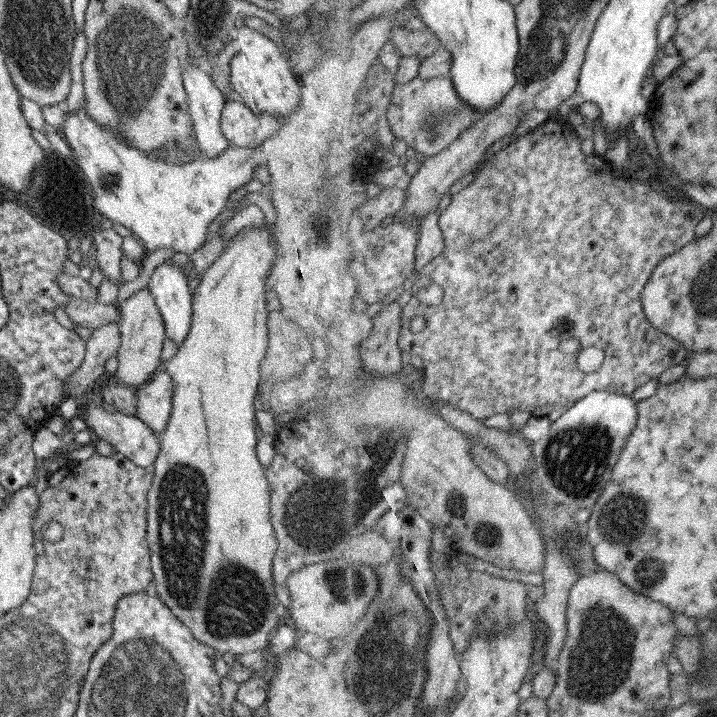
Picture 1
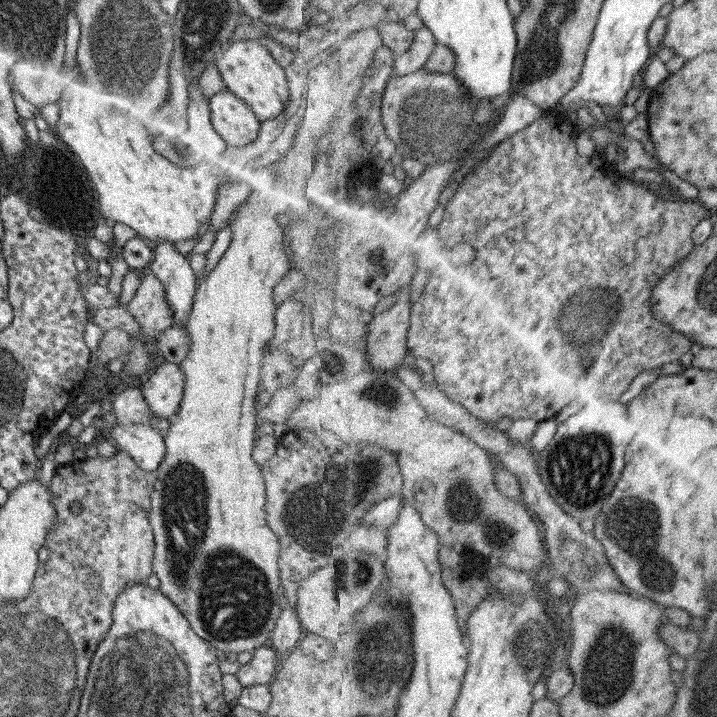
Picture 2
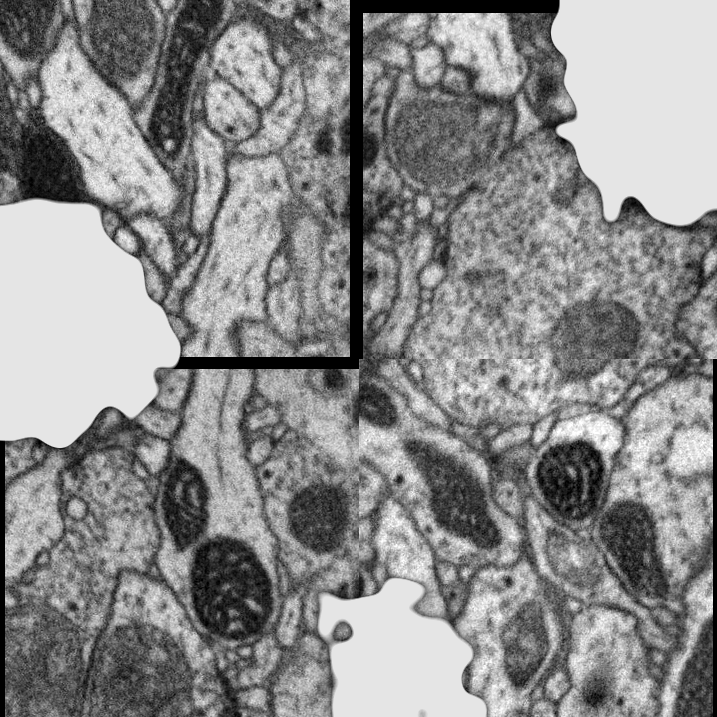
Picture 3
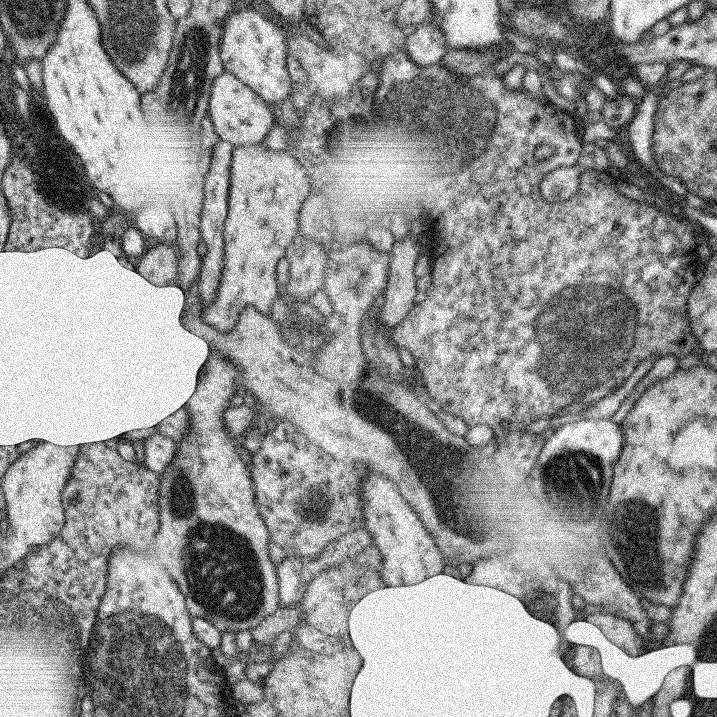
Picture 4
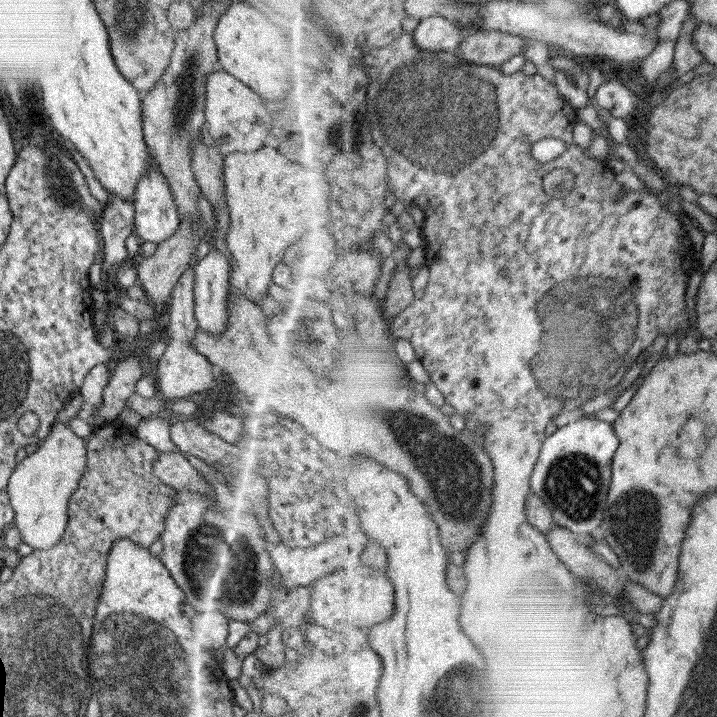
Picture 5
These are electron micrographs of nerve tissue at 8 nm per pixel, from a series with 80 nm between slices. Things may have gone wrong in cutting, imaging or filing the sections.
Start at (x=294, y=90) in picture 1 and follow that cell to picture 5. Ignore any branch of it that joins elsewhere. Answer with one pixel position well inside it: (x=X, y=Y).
(x=248, y=46)

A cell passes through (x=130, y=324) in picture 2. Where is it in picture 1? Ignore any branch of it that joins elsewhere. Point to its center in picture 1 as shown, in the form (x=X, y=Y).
(x=92, y=316)

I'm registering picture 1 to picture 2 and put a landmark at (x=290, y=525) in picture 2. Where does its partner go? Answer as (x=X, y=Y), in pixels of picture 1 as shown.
(x=289, y=524)

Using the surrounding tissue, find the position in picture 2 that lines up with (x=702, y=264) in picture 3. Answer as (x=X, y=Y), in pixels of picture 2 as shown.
(x=693, y=240)

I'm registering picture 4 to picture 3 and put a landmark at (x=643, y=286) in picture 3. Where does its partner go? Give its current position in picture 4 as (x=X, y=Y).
(x=639, y=273)

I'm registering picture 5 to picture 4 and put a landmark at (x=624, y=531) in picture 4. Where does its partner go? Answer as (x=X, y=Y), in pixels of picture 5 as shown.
(x=625, y=525)

